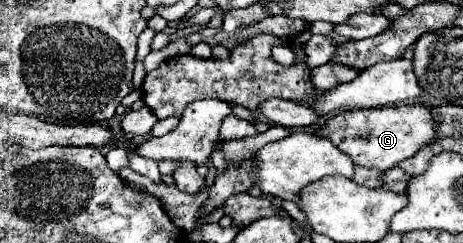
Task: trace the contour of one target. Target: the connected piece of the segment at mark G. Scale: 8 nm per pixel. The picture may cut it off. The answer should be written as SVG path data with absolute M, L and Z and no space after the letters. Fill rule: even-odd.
M394 105L374 109L350 109L330 117L318 135L330 139L342 153L352 157L356 165L378 167L382 171L396 167L404 159L414 157L422 147L438 137L438 123L434 121L432 107L426 105Z

